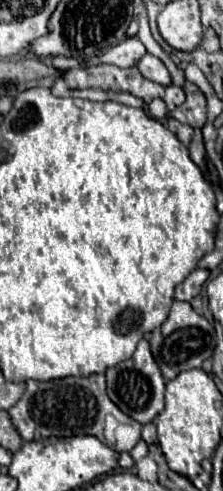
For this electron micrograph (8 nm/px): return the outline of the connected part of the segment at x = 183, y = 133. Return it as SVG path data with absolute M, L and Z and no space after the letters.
M169 118L169 120L167 120L167 128L169 128L185 146L189 146L191 136L193 136L193 128L191 128L191 126L181 124L181 122L177 122L175 118Z

